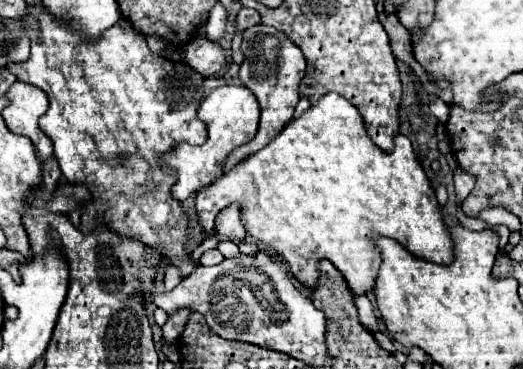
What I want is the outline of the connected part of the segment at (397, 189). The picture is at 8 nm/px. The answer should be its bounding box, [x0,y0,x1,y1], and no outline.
[196,94,454,292]

